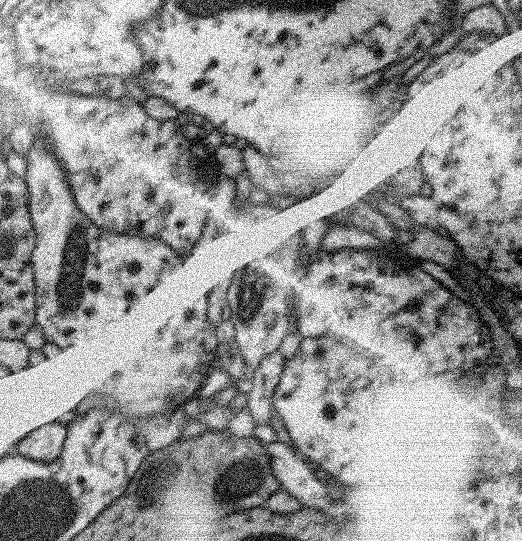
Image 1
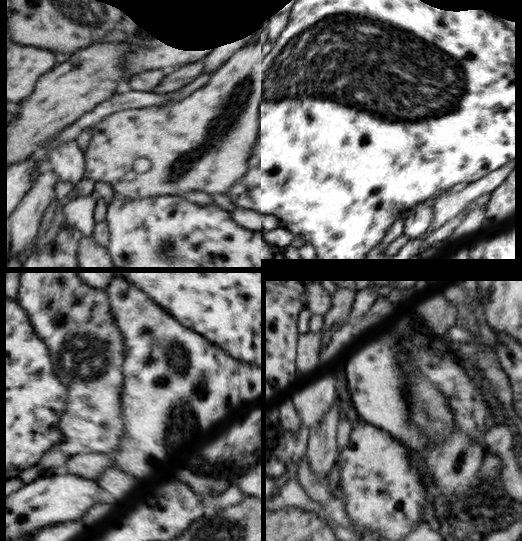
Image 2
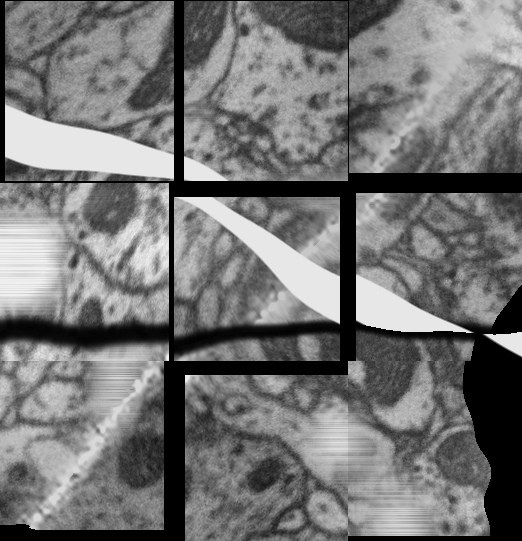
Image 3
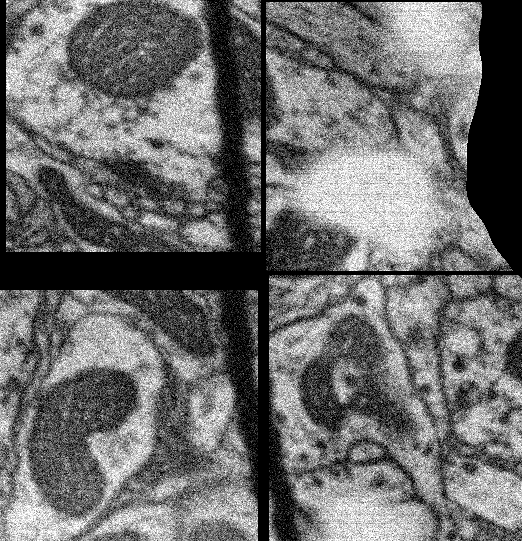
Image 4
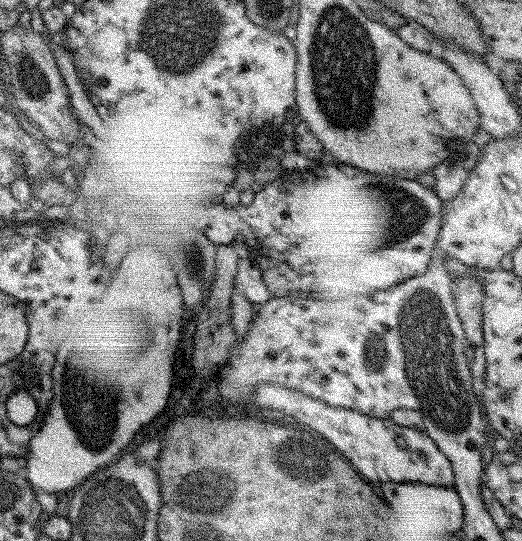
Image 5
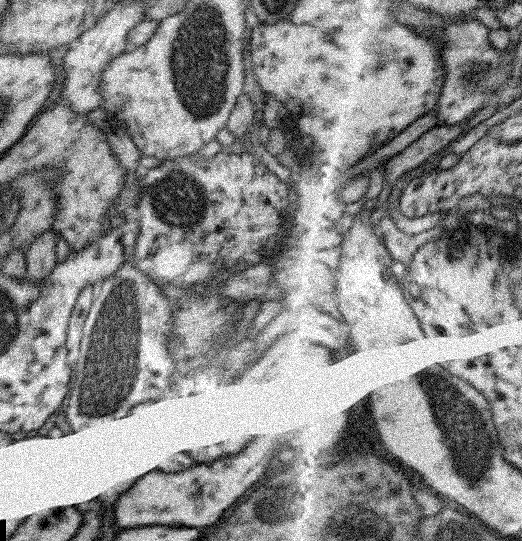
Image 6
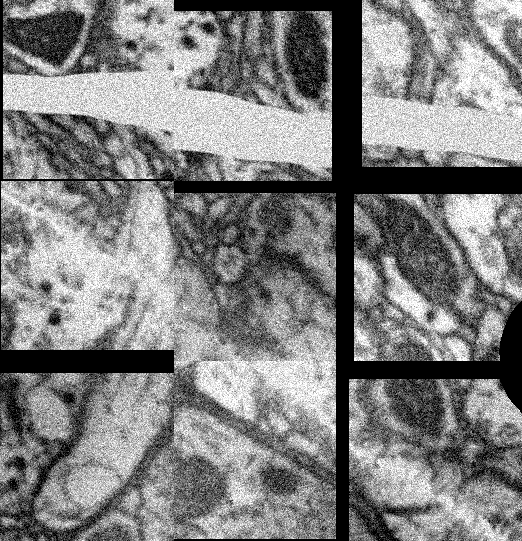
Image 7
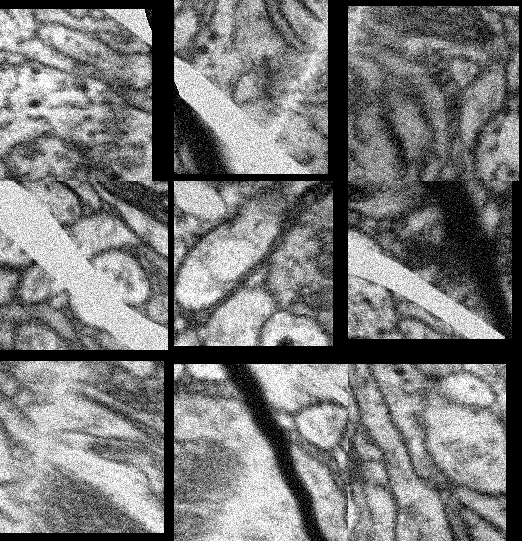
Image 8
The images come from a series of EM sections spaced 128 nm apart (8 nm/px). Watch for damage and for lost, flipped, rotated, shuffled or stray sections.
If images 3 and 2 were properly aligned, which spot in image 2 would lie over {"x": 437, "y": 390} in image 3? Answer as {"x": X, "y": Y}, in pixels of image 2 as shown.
{"x": 494, "y": 475}

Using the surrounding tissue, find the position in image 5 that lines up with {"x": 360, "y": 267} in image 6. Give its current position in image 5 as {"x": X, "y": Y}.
{"x": 167, "y": 250}

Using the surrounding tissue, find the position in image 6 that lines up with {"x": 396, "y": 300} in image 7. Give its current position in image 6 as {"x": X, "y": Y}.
{"x": 136, "y": 257}

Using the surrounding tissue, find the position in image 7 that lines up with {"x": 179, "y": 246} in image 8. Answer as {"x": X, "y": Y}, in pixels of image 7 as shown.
{"x": 38, "y": 474}

